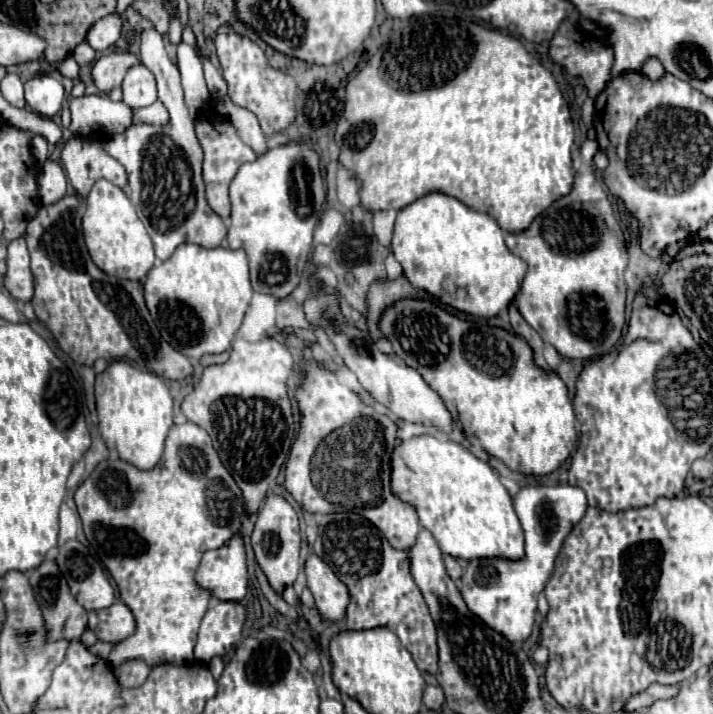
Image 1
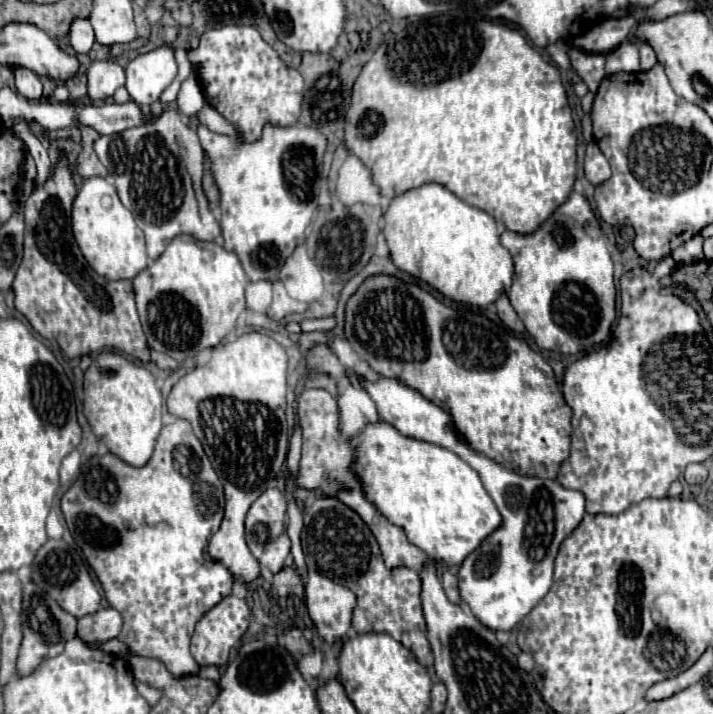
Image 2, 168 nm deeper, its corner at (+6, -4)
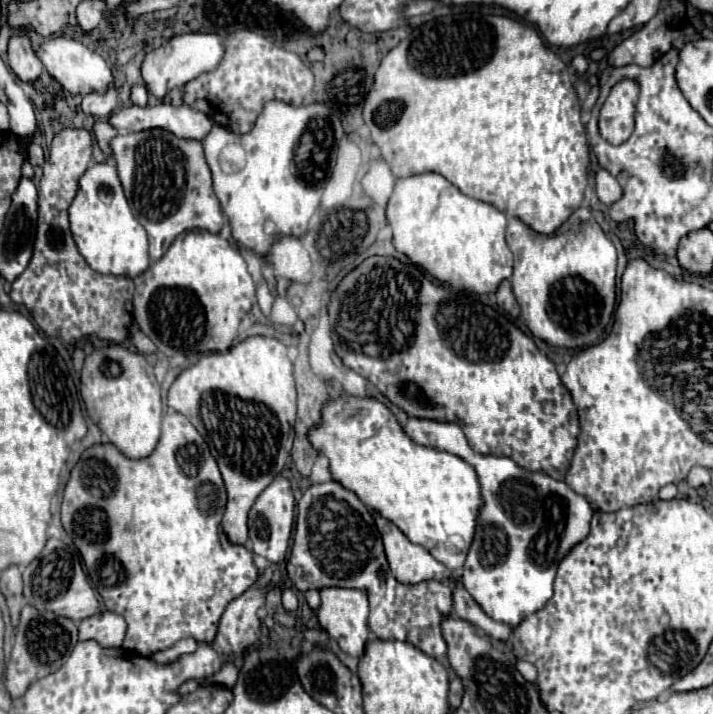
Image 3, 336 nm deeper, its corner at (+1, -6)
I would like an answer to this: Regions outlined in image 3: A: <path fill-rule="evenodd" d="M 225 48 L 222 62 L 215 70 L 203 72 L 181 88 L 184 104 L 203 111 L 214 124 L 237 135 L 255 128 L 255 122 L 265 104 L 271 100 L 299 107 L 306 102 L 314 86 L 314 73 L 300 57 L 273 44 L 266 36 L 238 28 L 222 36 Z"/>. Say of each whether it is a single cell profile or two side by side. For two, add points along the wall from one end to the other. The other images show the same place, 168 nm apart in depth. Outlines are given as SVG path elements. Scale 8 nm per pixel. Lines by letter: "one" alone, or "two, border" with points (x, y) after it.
A: one

